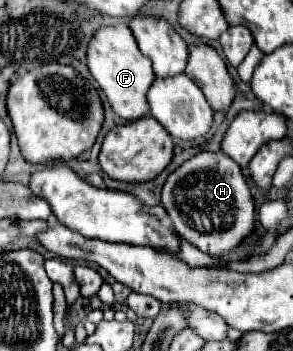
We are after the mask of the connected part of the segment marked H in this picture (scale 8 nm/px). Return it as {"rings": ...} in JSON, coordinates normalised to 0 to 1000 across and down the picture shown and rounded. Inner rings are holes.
{"rings":[[[683,433],[587,490],[553,541],[553,587],[587,621],[601,667],[717,729],[765,729],[867,661],[874,587],[846,513],[765,433]]]}

